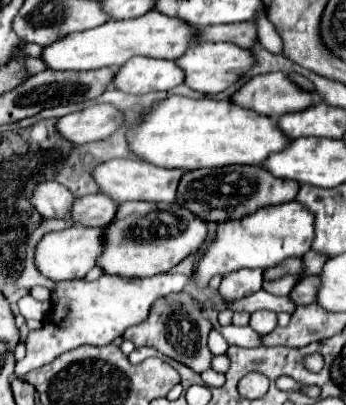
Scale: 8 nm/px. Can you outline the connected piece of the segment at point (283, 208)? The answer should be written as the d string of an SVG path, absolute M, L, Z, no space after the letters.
M297 201L261 207L253 215L243 219L233 219L225 223L217 223L215 239L205 249L205 265L197 267L197 281L201 287L209 283L209 279L217 273L227 275L237 269L269 269L291 255L305 255L313 243L313 215L305 211L305 207Z

